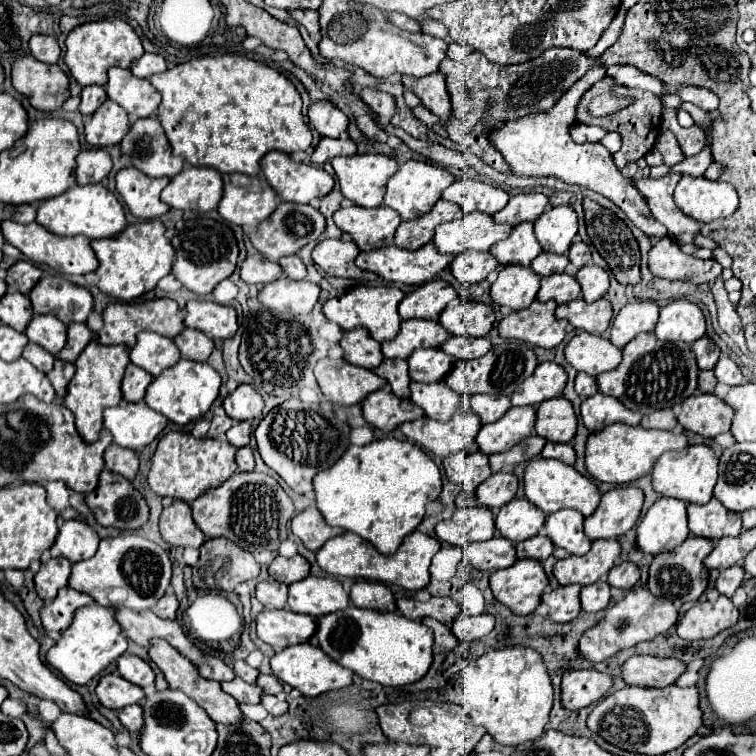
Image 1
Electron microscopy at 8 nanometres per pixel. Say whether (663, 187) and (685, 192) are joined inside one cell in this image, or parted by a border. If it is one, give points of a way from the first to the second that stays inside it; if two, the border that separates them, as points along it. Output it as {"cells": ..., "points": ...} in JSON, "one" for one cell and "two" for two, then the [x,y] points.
{"cells":"two","points":[[683,175],[683,178],[678,182],[674,190],[674,202],[686,216],[690,216],[690,218],[693,218],[701,225]]}

